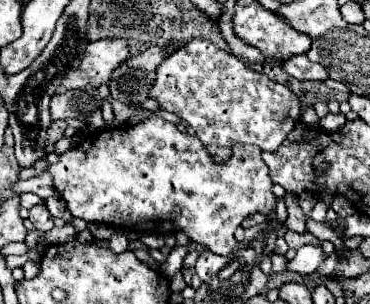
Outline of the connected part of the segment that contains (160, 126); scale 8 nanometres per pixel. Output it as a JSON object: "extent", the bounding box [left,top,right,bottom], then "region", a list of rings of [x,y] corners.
{"extent":[47,117,275,255],"region":[[[153,117],[153,119],[147,119],[147,121],[141,121],[133,127],[109,127],[109,129],[103,129],[99,133],[93,135],[93,141],[87,139],[83,143],[79,143],[75,149],[69,149],[67,153],[63,153],[59,157],[59,161],[55,165],[49,165],[47,171],[51,173],[53,177],[53,185],[55,185],[55,191],[61,195],[61,199],[67,203],[67,209],[73,217],[79,217],[79,219],[85,219],[89,223],[107,223],[107,225],[113,225],[113,227],[119,227],[119,229],[129,229],[133,231],[139,223],[163,223],[163,221],[171,221],[171,231],[185,231],[191,241],[197,241],[201,245],[207,245],[213,253],[217,255],[229,255],[229,251],[233,251],[233,247],[237,245],[237,239],[233,237],[235,229],[243,223],[243,219],[251,213],[257,213],[259,209],[267,209],[267,213],[275,207],[275,195],[271,193],[271,179],[269,179],[269,171],[265,167],[265,161],[261,159],[261,149],[253,147],[253,145],[247,145],[247,143],[239,143],[239,145],[233,145],[231,147],[231,157],[227,161],[217,161],[213,155],[209,155],[209,151],[205,151],[205,145],[195,137],[195,135],[189,135],[189,133],[183,133],[177,129],[177,125],[161,119],[161,117]]]}

